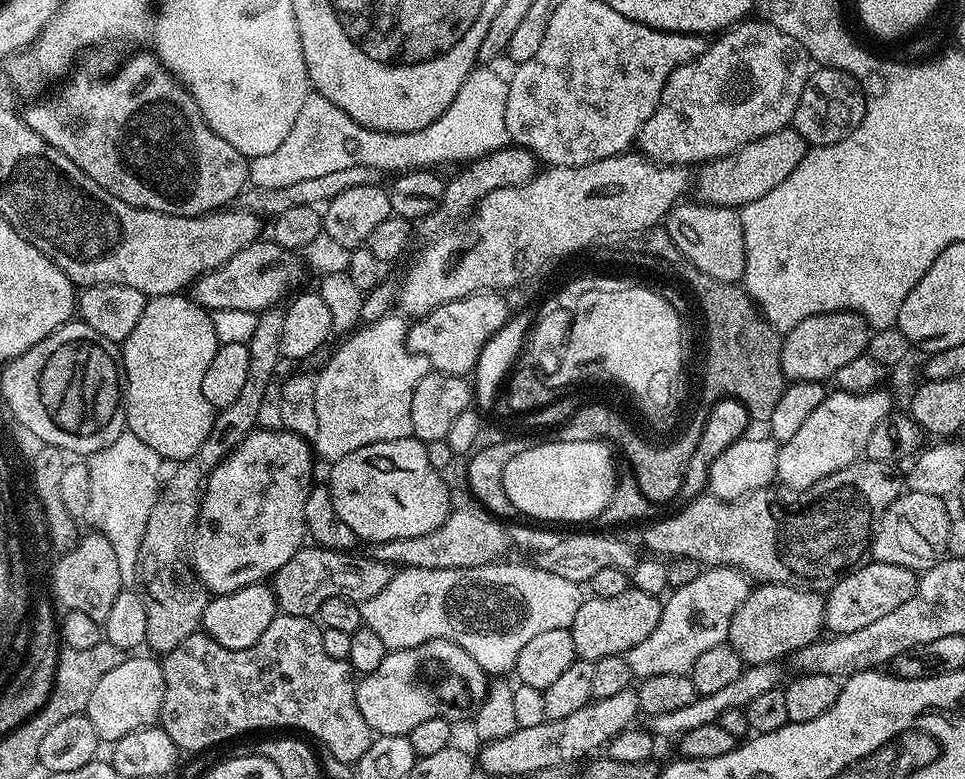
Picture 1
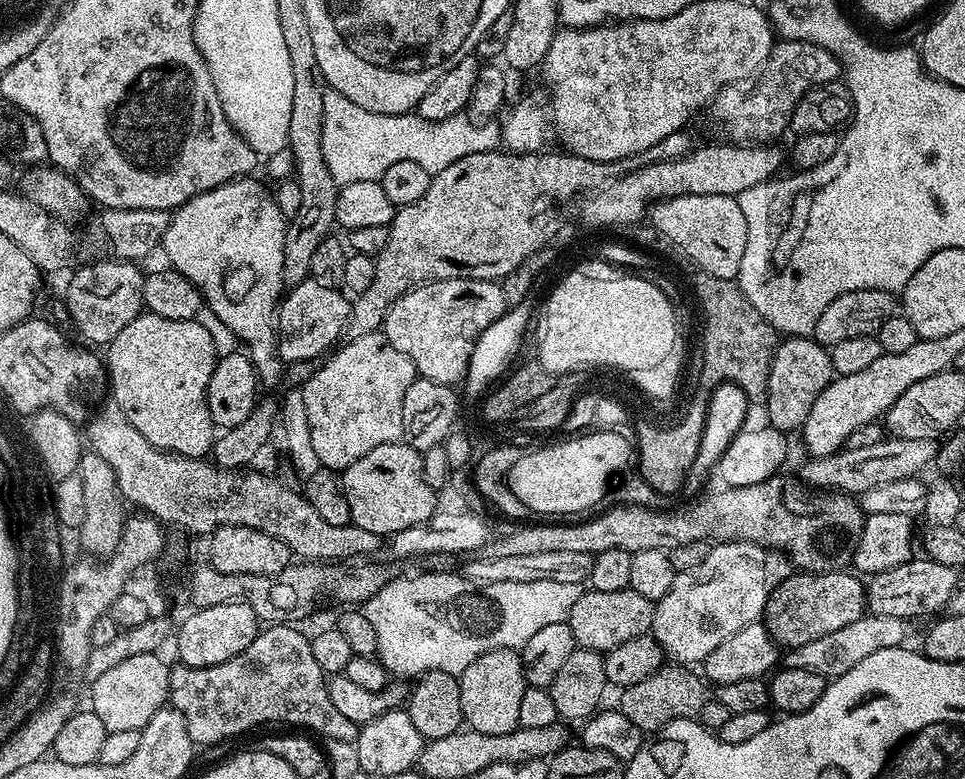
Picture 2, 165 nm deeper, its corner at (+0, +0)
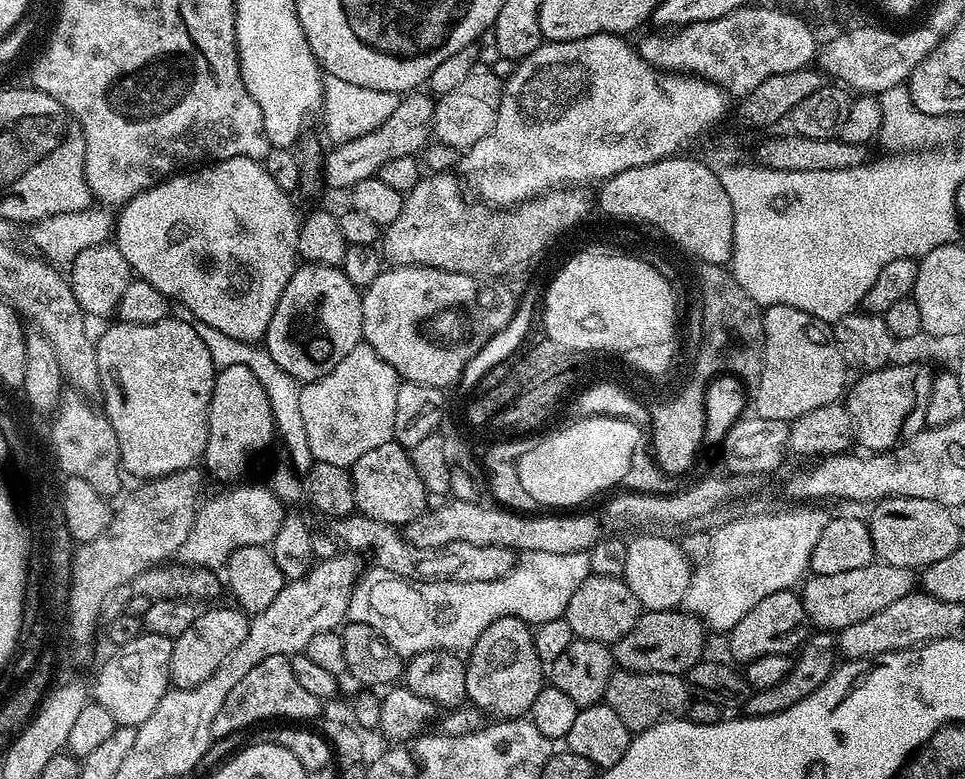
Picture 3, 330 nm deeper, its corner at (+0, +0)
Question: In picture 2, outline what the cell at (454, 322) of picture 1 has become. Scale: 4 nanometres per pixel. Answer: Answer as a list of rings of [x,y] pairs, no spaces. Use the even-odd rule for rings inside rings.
[[[435,280],[402,294],[390,306],[382,331],[390,346],[414,362],[417,377],[456,386],[465,379],[479,335],[503,309],[500,292],[489,284]]]

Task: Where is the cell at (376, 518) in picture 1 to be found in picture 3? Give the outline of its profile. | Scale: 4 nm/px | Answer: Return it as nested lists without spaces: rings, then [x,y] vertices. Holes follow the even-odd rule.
[[[395,442],[377,446],[375,450],[362,454],[350,471],[359,515],[393,526],[406,526],[424,515],[424,503],[429,503],[430,497],[422,486],[422,478],[418,478],[418,470],[414,470],[409,449]]]

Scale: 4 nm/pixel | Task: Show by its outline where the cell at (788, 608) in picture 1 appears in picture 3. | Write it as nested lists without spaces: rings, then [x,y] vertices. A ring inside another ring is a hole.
[[[873,562],[858,566],[858,570],[842,570],[842,574],[809,575],[798,595],[813,629],[839,634],[846,626],[854,626],[854,622],[862,622],[870,614],[878,614],[878,610],[898,602],[898,598],[906,598],[917,584],[918,576],[913,569]]]

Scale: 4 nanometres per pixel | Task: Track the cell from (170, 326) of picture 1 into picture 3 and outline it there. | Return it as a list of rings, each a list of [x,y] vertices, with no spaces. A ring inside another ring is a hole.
[[[169,318],[153,324],[115,322],[95,341],[100,392],[104,396],[102,411],[110,426],[114,426],[114,434],[118,434],[123,471],[141,476],[139,479],[144,482],[193,467],[203,457],[206,446],[210,398],[218,369],[210,358],[210,350],[206,350],[206,342],[198,338],[195,323],[184,320]]]

